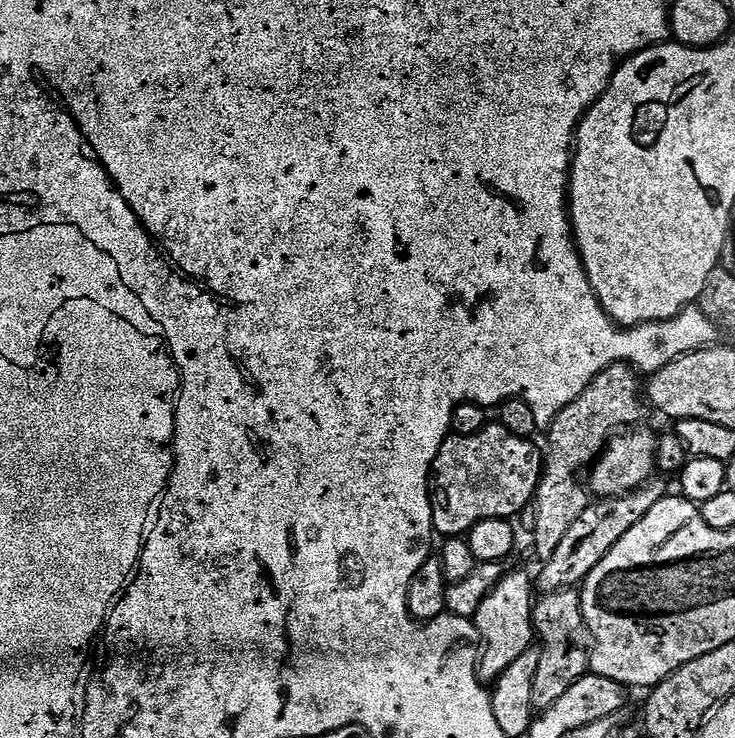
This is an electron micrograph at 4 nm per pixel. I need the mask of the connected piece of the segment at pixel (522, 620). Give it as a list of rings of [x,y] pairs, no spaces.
[[[509,571],[494,586],[494,590],[478,606],[478,614],[474,617],[474,623],[478,634],[482,651],[478,656],[478,671],[481,681],[494,682],[522,654],[526,654],[528,648],[534,644],[534,629],[532,626],[532,606],[534,603],[534,580],[524,572]]]

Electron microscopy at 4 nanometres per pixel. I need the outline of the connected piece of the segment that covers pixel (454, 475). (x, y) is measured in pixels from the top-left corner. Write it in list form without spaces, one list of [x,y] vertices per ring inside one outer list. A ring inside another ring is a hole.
[[[499,422],[485,423],[478,434],[449,435],[432,463],[428,495],[432,497],[432,527],[441,537],[463,537],[478,522],[519,517],[533,503],[544,456],[529,438],[510,434]]]

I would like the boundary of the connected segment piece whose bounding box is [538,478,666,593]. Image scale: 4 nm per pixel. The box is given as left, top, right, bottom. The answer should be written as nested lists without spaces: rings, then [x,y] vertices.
[[[653,478],[643,488],[637,488],[627,496],[600,498],[589,503],[588,508],[582,510],[578,522],[574,522],[574,526],[566,530],[566,538],[558,542],[558,550],[554,550],[554,554],[543,561],[544,569],[540,572],[540,580],[538,576],[539,591],[557,592],[563,588],[583,585],[590,570],[594,570],[594,566],[598,566],[598,562],[602,562],[602,558],[606,558],[606,554],[610,554],[610,550],[614,550],[614,546],[622,542],[626,533],[633,526],[638,526],[638,522],[642,522],[642,518],[646,518],[646,514],[650,514],[650,510],[654,510],[654,506],[658,506],[658,502],[663,500],[665,495],[663,482],[659,478]]]

